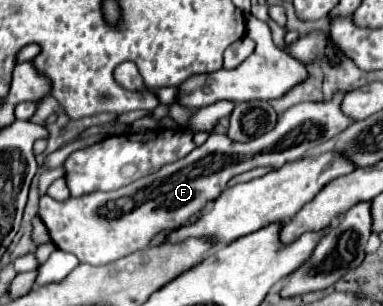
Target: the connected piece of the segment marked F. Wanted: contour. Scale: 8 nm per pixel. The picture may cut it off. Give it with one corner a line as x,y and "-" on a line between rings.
336,91
330,101
308,101
294,105
278,117
272,131
246,143
234,143
226,135
212,133
206,143
190,151
190,155
168,163
156,173
136,179
138,183
130,183
128,187
116,191
94,191
80,197
68,197
66,201
56,201
42,195
38,215
46,223
58,249
74,253
80,263
112,263
134,251
146,249
156,233
186,223
190,215
200,211
208,201
214,201
232,177
264,165
278,169
286,161
302,159
308,149
342,133
350,123
354,123
354,119
340,109
344,95
346,91

